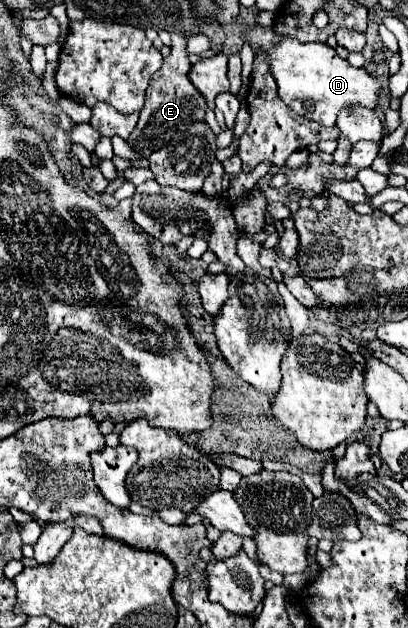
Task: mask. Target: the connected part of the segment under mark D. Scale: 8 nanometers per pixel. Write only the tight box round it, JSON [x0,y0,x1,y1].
[245,27,381,127]

